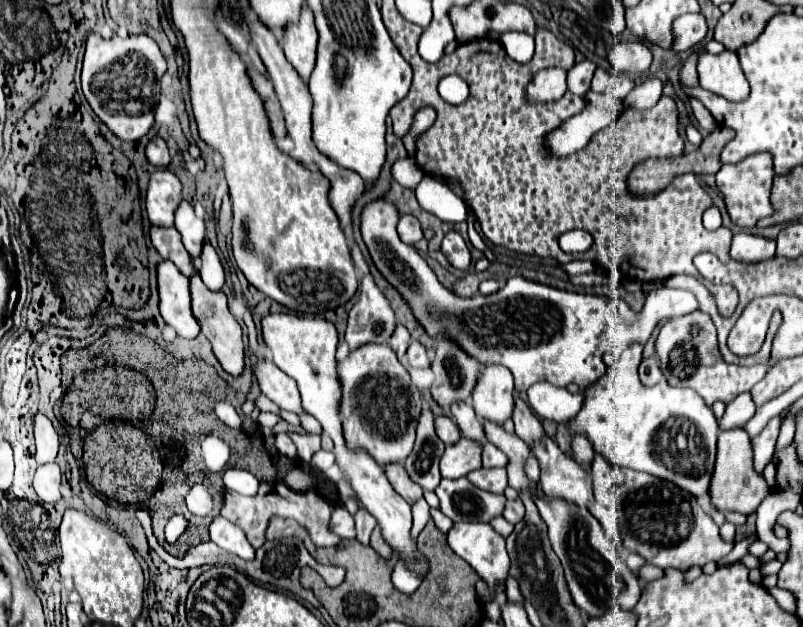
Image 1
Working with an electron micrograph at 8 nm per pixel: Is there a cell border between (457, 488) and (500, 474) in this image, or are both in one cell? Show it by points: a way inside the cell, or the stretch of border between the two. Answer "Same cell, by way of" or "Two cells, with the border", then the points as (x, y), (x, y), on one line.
Two cells, with the border (466, 477), (479, 489), (503, 494)

